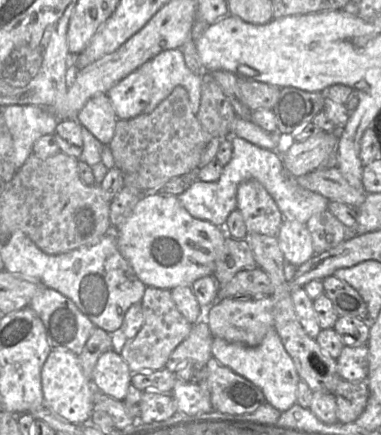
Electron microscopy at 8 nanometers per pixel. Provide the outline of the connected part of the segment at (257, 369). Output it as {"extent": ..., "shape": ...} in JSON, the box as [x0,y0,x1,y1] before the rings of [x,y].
{"extent":[212,329,301,411],"shape":[[[274,329],[269,330],[262,342],[253,347],[214,338],[212,356],[224,367],[258,386],[262,390],[266,402],[279,411],[286,411],[297,403],[298,384],[301,378],[293,359],[286,351],[282,340]]]}

